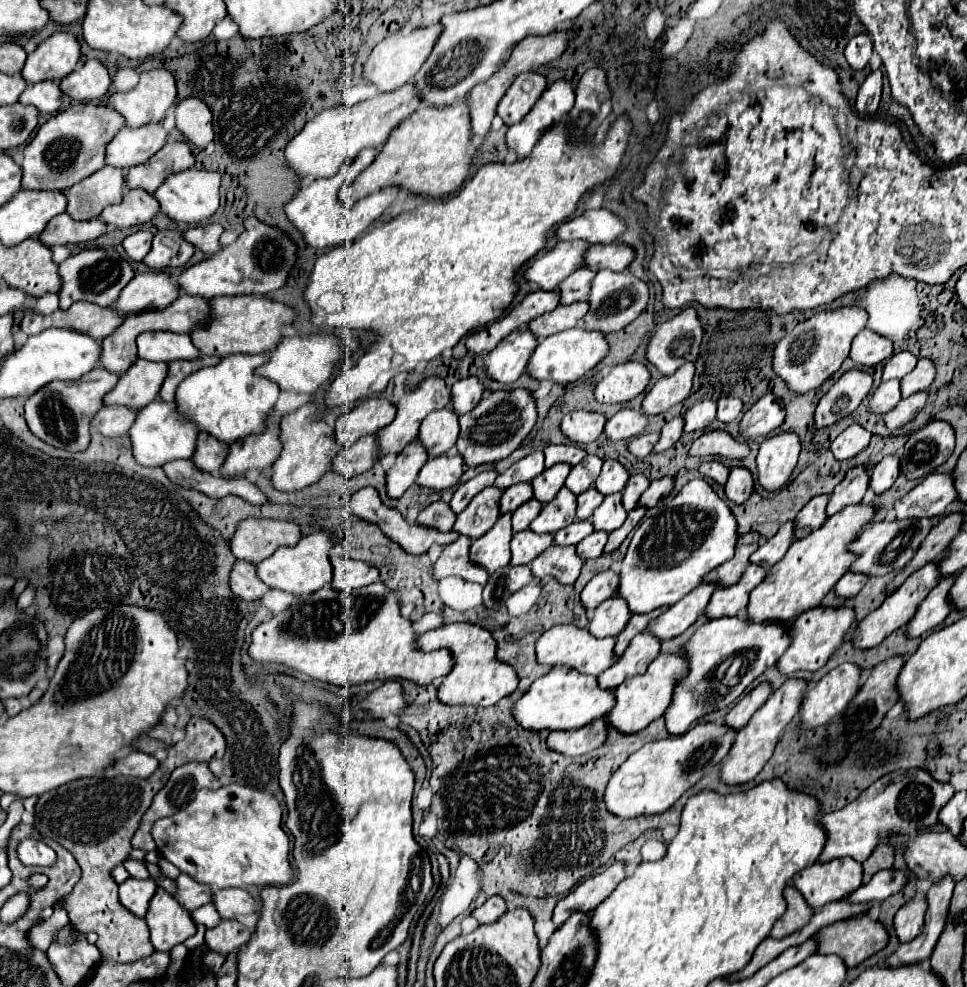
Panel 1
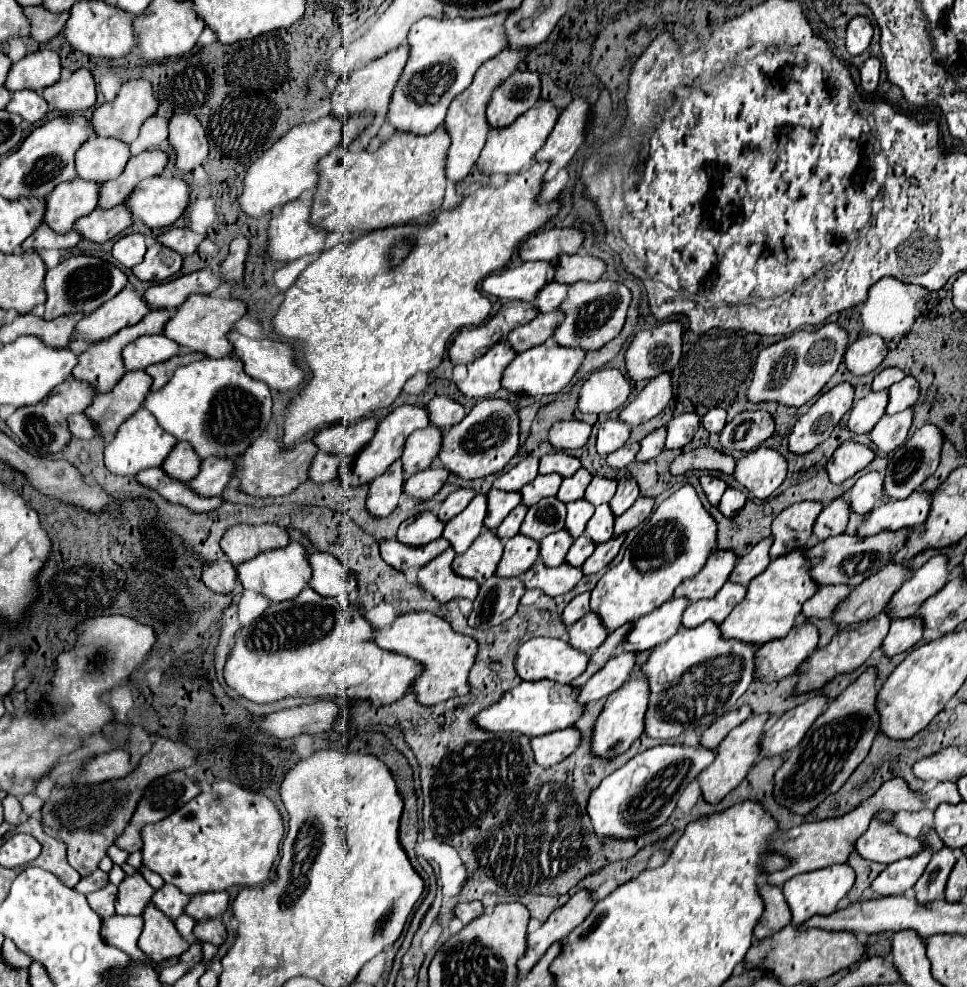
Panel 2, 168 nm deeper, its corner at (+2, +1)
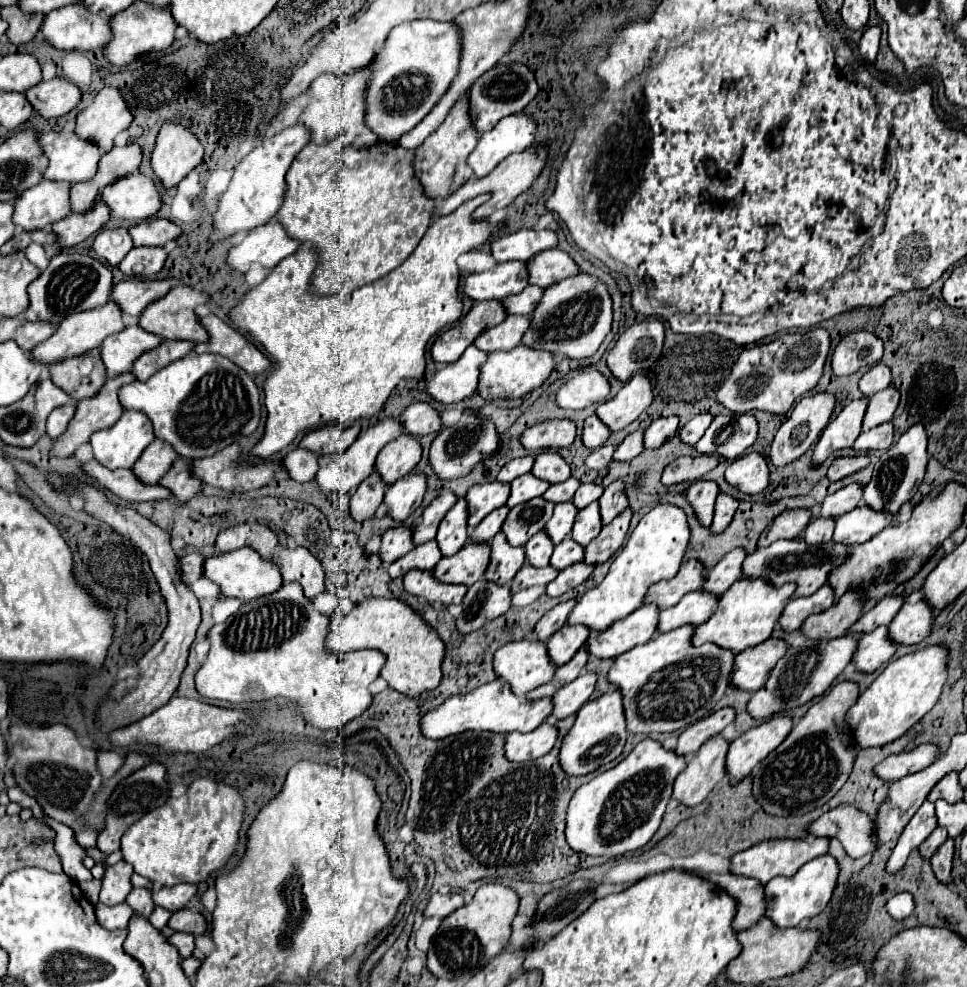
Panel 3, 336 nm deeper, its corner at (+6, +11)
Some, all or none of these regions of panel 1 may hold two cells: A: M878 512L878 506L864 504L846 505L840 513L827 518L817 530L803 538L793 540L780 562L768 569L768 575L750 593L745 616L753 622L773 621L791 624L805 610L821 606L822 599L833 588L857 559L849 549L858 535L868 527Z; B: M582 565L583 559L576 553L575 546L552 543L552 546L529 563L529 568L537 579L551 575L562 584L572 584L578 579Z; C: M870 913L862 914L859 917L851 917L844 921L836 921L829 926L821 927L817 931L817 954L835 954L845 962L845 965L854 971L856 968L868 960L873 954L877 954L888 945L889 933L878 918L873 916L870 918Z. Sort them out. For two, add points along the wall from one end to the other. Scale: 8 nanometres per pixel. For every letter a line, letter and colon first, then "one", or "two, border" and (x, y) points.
A: one
B: one
C: one

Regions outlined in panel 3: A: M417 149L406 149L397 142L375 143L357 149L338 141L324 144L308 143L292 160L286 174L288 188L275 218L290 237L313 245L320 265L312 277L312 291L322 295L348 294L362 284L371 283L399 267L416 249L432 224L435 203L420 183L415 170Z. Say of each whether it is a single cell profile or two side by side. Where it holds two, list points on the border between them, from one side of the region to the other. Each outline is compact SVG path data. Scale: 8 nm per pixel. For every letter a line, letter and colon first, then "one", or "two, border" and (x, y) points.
A: one

